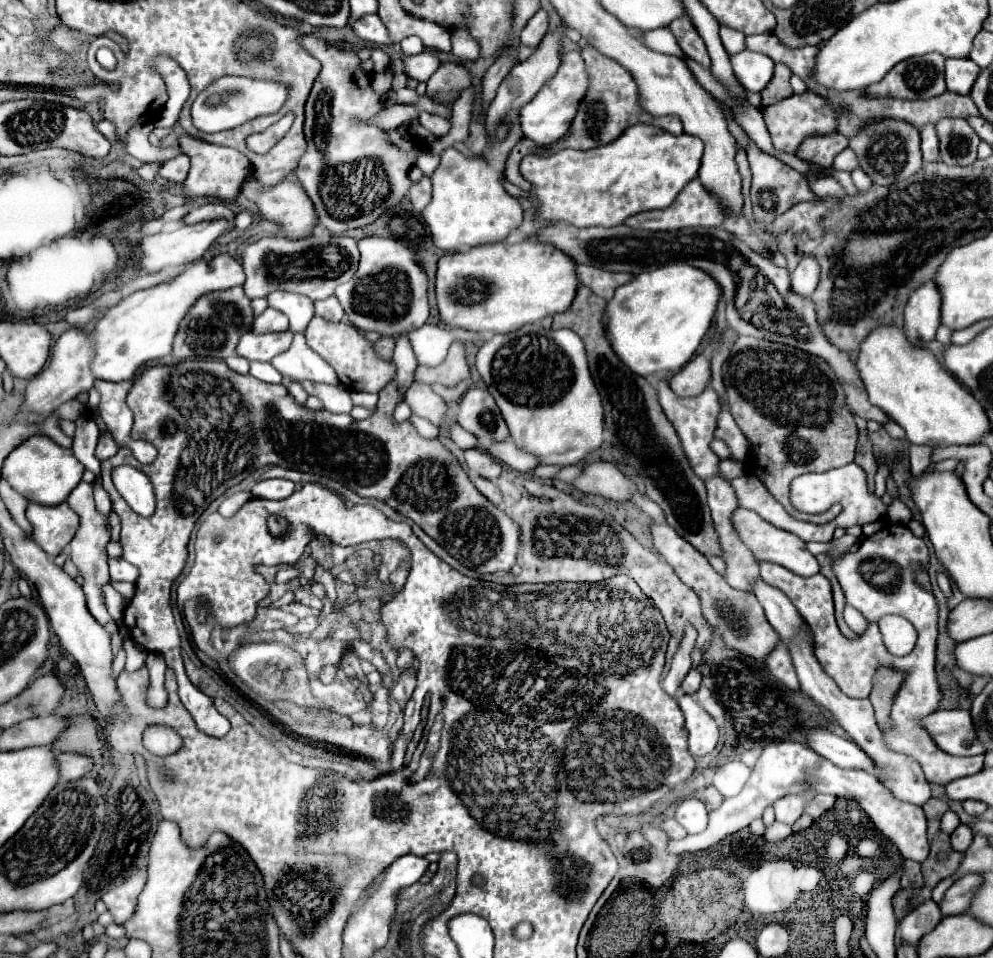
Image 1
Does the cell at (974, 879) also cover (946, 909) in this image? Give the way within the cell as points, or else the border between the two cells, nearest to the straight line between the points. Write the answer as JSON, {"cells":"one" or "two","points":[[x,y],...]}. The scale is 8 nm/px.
{"cells":"one","points":[[951,896]]}

